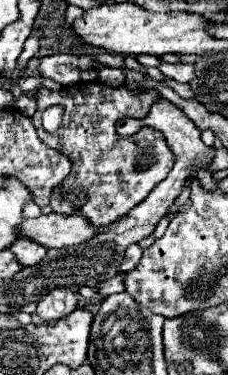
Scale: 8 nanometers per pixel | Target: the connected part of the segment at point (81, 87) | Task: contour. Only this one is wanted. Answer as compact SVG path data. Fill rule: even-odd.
M78 82L74 86L52 92L38 88L38 110L32 116L32 124L44 144L64 152L72 160L72 172L66 176L64 184L56 186L50 196L50 206L58 214L82 214L96 226L108 226L122 218L130 208L140 204L156 184L160 184L172 170L176 156L168 148L162 132L156 128L142 126L134 136L122 138L116 134L116 120L130 116L142 120L150 106L160 100L158 90L144 90L132 94L132 90L122 86L108 86L102 82ZM52 106L64 106L64 118L54 134L42 128L42 112Z

